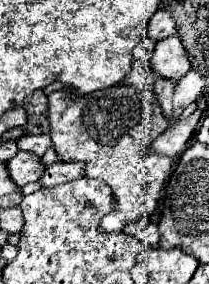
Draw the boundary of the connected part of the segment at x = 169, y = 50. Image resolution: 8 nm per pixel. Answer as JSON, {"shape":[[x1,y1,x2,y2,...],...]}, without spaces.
{"shape":[[178,36,156,42,156,50,154,50,154,58,152,58,154,74,178,82,190,68,192,66,190,66,188,54]]}

